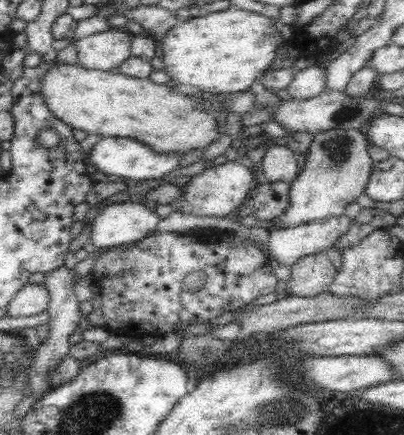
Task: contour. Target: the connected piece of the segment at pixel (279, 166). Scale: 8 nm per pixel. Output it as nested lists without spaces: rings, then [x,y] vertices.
[[[273,145],[266,149],[263,159],[263,174],[267,182],[285,181],[291,183],[299,173],[296,154],[287,146]]]

